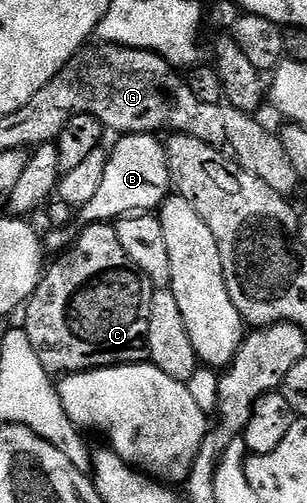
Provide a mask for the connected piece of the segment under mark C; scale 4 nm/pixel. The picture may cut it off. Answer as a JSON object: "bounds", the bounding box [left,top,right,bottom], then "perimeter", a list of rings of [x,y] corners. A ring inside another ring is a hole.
{"bounds":[23,223,154,378],"perimeter":[[[112,223],[91,224],[82,227],[77,233],[77,240],[72,247],[63,251],[56,257],[53,265],[44,269],[41,281],[37,283],[37,289],[33,291],[27,303],[24,305],[25,321],[23,327],[27,338],[31,338],[31,346],[35,346],[35,354],[39,354],[39,362],[54,377],[60,378],[69,375],[70,372],[90,372],[96,368],[116,368],[119,364],[144,364],[149,360],[149,323],[151,322],[151,298],[154,294],[153,283],[142,274],[137,267],[127,258],[127,250],[119,246],[119,234]]]}

